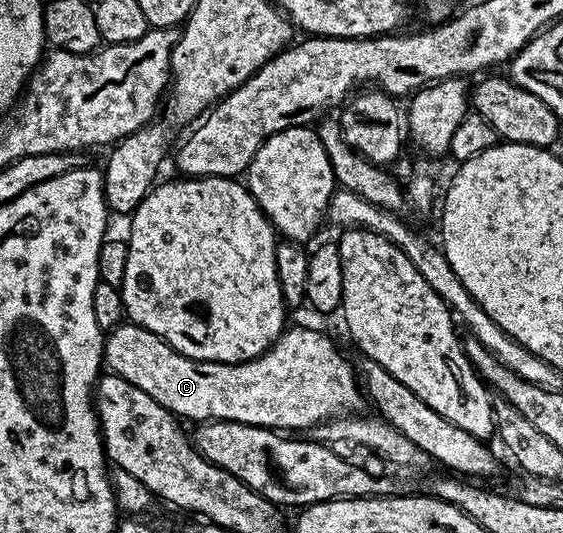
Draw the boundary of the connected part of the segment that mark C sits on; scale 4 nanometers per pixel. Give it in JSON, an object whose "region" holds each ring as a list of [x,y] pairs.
{"region":[[[122,323],[112,330],[105,339],[105,359],[104,364],[109,365],[116,376],[127,379],[127,383],[131,383],[135,387],[139,387],[139,391],[147,391],[147,395],[151,395],[151,399],[155,399],[155,403],[159,403],[163,407],[167,407],[167,411],[171,411],[178,418],[184,419],[186,422],[204,423],[207,421],[234,421],[235,423],[243,423],[244,425],[257,425],[260,429],[271,429],[274,431],[297,431],[293,429],[309,429],[321,424],[323,421],[332,421],[334,417],[342,415],[353,415],[358,412],[357,409],[361,405],[361,397],[363,401],[363,389],[359,384],[358,374],[355,372],[355,365],[352,365],[347,358],[341,354],[341,349],[328,337],[325,333],[320,333],[317,329],[304,329],[303,326],[297,325],[286,328],[277,337],[277,341],[271,346],[266,353],[260,353],[255,359],[250,361],[240,361],[232,365],[231,363],[219,363],[218,361],[193,361],[187,355],[183,355],[179,351],[175,351],[169,344],[159,335],[155,335],[151,331],[147,331],[143,327],[132,323]]]}

